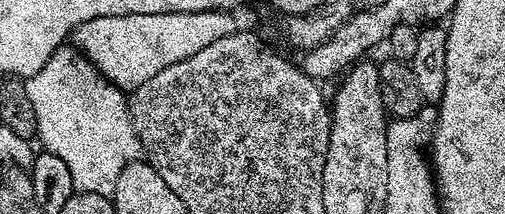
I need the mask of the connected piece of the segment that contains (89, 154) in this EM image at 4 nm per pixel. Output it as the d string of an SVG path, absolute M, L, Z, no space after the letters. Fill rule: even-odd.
M66 47L56 51L39 69L26 78L29 99L39 124L37 141L48 153L57 155L69 167L76 190L81 193L107 193L117 183L121 171L141 153L141 142L135 134L131 112L127 110L127 97L116 82L99 74L99 70L82 56L70 53Z

